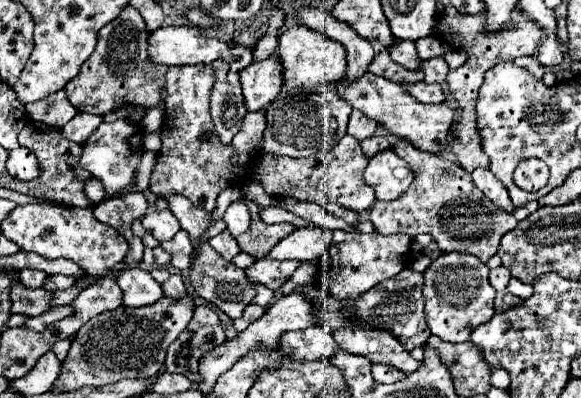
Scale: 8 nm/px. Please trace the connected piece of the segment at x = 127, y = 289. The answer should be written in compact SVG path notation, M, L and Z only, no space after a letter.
M125 268L115 278L119 288L123 290L123 304L131 308L149 306L163 298L161 286L151 278L149 272L141 268Z

